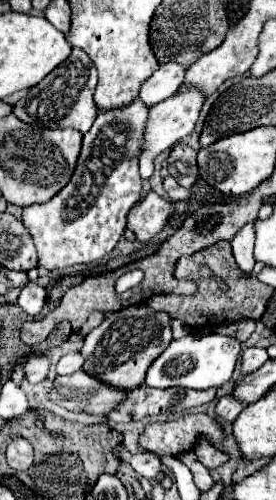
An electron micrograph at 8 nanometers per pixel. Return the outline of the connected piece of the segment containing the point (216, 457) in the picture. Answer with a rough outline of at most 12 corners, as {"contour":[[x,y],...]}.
{"contour":[[206,439],[196,443],[198,459],[206,467],[216,469],[228,461],[220,449],[212,449]]}

